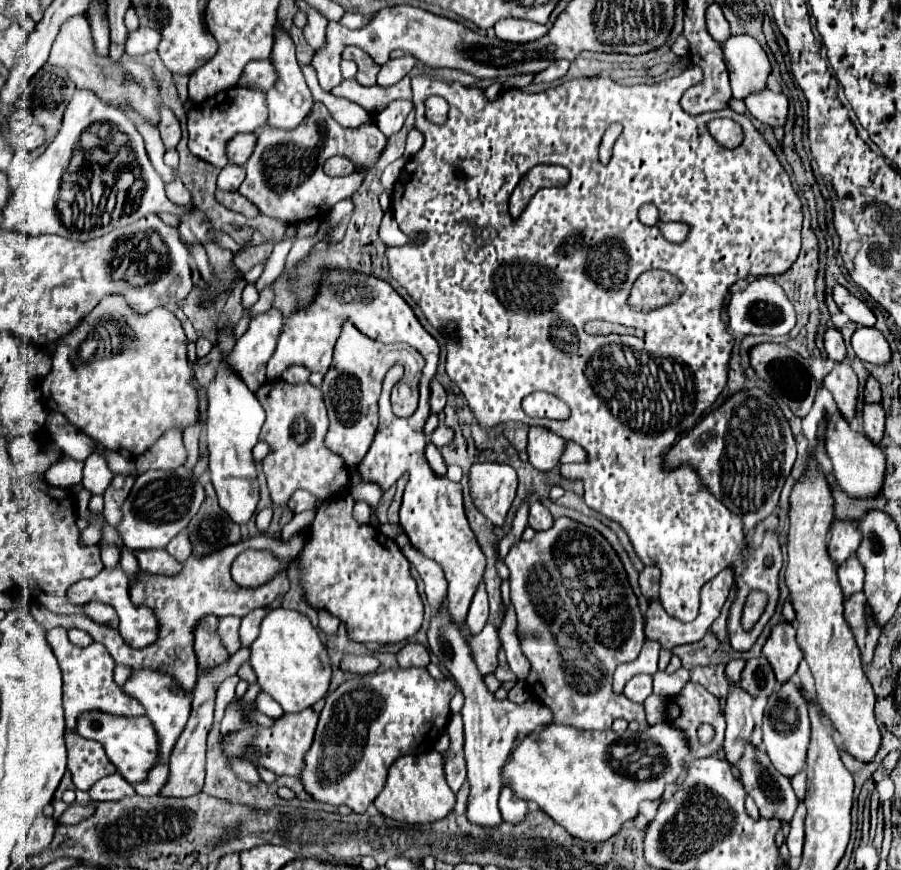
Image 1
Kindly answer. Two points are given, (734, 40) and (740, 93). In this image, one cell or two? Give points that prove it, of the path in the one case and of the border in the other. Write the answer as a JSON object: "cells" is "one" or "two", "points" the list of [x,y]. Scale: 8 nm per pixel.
{"cells":"one","points":[[740,67]]}

